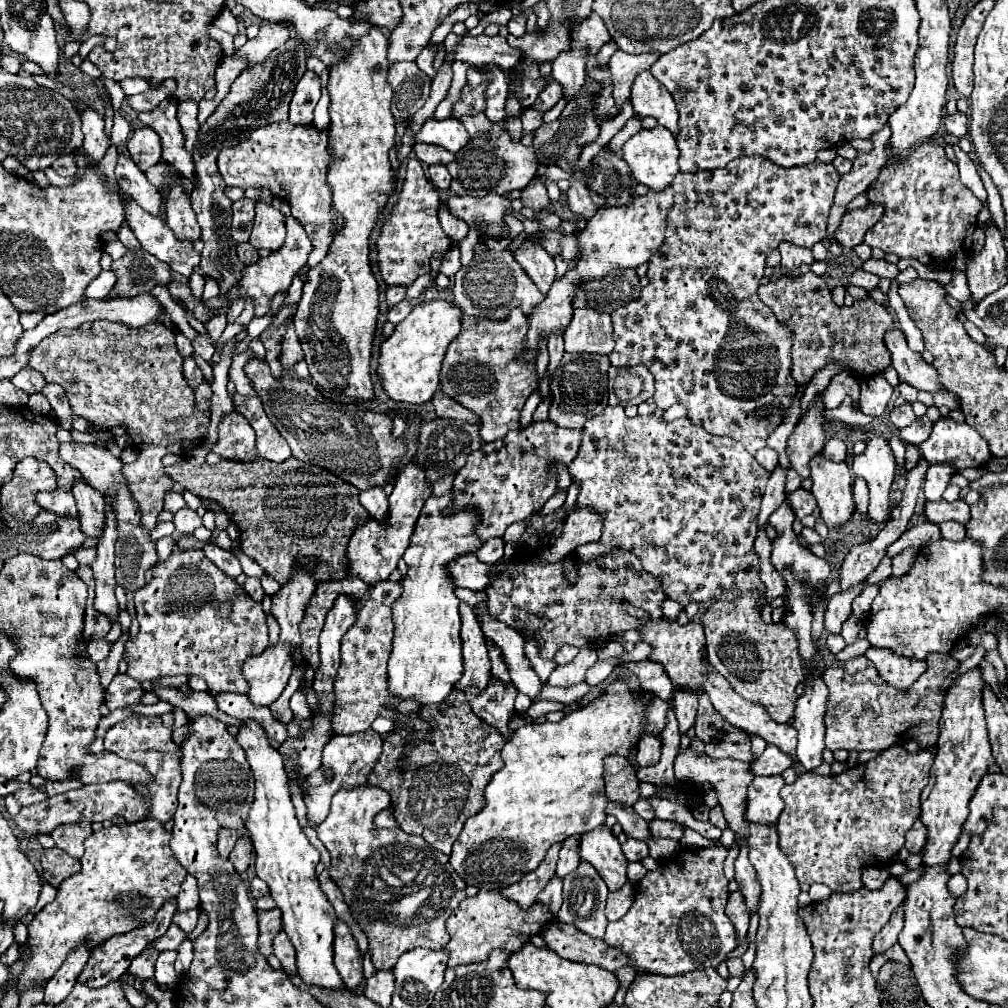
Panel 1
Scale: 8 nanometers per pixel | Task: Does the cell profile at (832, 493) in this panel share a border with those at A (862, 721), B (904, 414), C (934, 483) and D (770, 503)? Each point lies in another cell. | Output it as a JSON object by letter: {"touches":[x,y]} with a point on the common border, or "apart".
{"A":"apart","B":"apart","C":"apart","D":"apart"}

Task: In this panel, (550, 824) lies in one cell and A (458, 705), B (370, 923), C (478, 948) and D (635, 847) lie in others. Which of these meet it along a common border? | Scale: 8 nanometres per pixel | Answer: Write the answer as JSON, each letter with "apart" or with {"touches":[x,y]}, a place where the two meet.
{"A":{"touches":[484,796]},"B":{"touches":[456,871]},"C":{"touches":[489,890]},"D":"apart"}

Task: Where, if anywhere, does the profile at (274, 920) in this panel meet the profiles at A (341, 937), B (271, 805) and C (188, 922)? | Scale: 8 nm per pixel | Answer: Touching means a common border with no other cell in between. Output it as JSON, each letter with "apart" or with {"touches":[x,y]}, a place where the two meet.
{"A":"apart","B":{"touches":[281,916]},"C":"apart"}

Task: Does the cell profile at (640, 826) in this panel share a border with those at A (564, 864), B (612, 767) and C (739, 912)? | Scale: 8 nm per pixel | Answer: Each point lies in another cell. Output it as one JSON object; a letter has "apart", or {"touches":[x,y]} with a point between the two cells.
{"A":"apart","B":{"touches":[620,804]},"C":"apart"}

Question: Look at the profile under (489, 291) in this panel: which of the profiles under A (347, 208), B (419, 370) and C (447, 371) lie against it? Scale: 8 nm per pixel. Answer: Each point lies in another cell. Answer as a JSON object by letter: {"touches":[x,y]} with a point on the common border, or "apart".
{"A":"apart","B":{"touches":[457,307]},"C":{"touches":[498,319]}}

